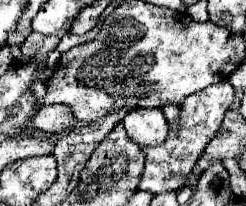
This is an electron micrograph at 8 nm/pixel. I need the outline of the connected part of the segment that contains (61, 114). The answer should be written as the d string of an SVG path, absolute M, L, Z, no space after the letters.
M65 104L43 106L33 118L33 128L47 132L47 134L63 134L75 126L77 126L77 120L71 114L69 106Z

